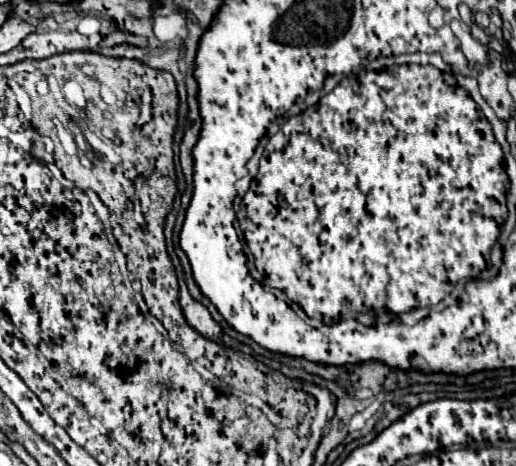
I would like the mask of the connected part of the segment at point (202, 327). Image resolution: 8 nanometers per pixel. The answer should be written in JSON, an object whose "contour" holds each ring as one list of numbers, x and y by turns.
{"contour":[[180,277,180,307,182,307,182,313,184,313,186,321,188,321,188,325,194,331,198,331,202,337,208,337,208,339,212,339,216,343,222,341,222,329,220,329,220,325,210,317,208,309,202,303,198,303,198,301,194,301,190,297,190,293,188,293,186,283,184,283,182,277]]}

